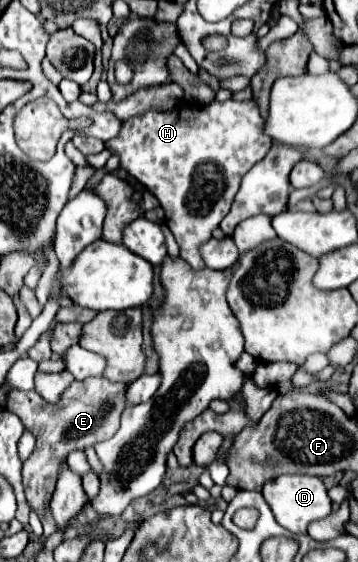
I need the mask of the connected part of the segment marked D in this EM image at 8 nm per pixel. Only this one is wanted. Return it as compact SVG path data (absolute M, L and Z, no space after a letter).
M281 475L263 487L263 497L269 503L275 521L291 533L307 533L311 521L319 521L331 515L331 499L327 487L319 477L311 475Z

